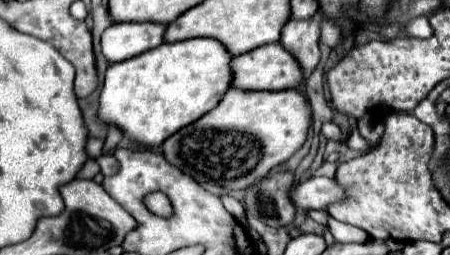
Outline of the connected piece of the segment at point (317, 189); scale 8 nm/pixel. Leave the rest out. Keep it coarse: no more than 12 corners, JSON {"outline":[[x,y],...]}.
{"outline":[[317,176],[299,183],[291,199],[305,211],[345,201],[335,178]]}

